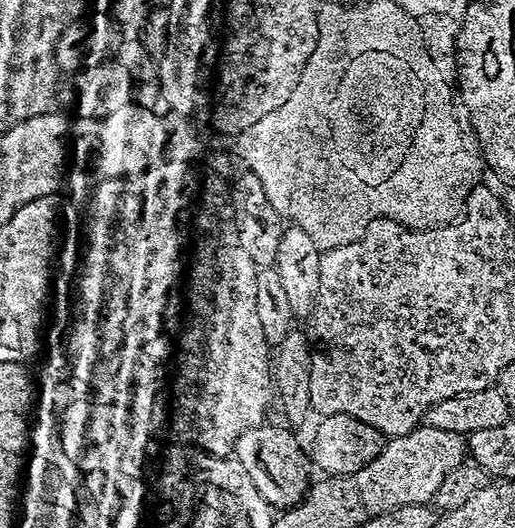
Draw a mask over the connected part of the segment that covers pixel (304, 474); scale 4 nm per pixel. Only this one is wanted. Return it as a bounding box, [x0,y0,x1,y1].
[233,425,313,509]

